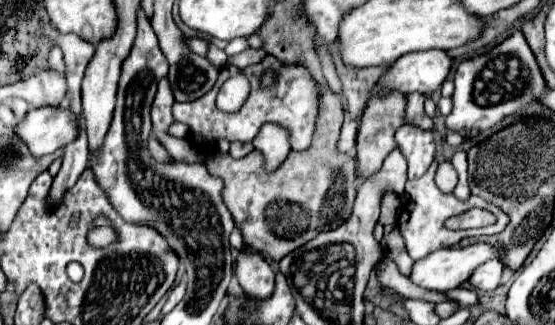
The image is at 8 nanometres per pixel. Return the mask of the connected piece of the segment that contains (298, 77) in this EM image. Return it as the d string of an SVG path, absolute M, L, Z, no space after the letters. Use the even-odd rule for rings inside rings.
M265 56L259 64L251 64L243 70L239 70L237 66L231 66L231 64L225 64L221 70L219 70L219 80L217 84L213 86L213 90L205 96L201 96L199 100L193 100L193 102L185 102L185 104L175 104L173 106L173 116L175 120L187 124L191 128L191 138L193 142L203 148L203 146L209 146L213 148L215 142L219 138L227 138L229 142L233 140L239 140L239 142L251 142L261 124L265 122L277 122L277 124L283 124L289 128L291 132L291 148L293 150L307 150L311 146L311 138L313 138L313 132L315 132L315 124L317 124L317 108L319 108L319 102L321 102L321 92L319 92L319 86L317 82L313 80L311 72L307 68L303 68L301 64L285 64L283 68L277 66L279 70L279 82L277 86L273 88L261 88L259 86L259 76L263 70L267 70L271 64L275 66L277 58L273 56ZM243 72L251 84L251 92L247 96L247 100L243 102L243 106L229 114L229 112L221 112L215 104L215 98L217 98L217 92L219 88L235 74Z

